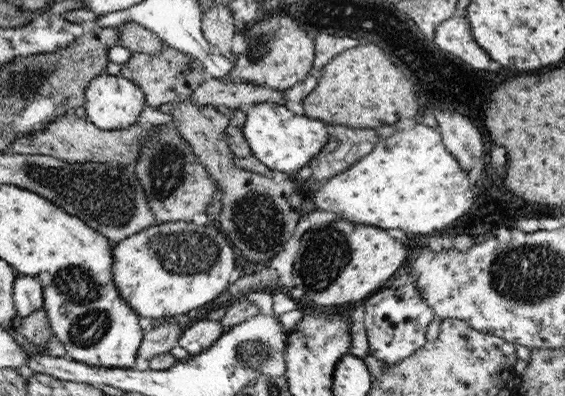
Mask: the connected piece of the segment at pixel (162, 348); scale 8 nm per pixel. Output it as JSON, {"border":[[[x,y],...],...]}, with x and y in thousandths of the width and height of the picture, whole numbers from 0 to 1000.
{"border":[[[312,813],[285,816],[258,838],[257,856],[250,861],[248,907],[269,907],[273,899],[297,891],[320,848],[324,833]]]}

